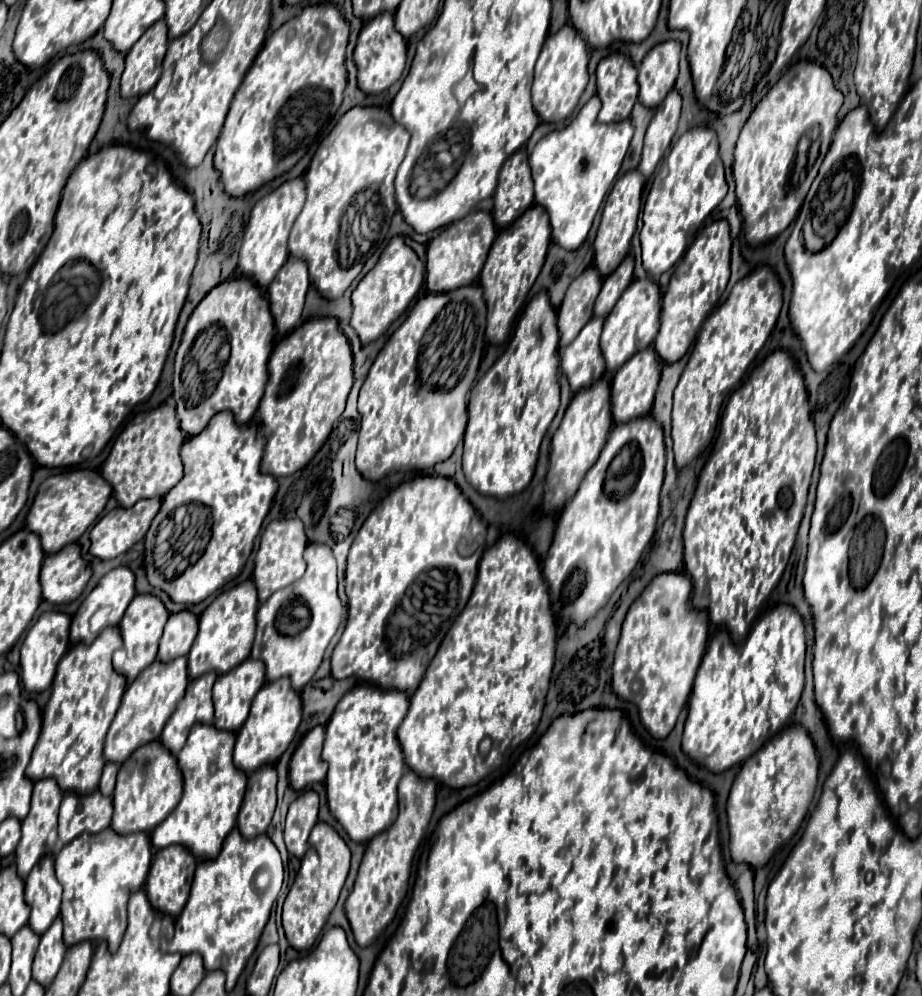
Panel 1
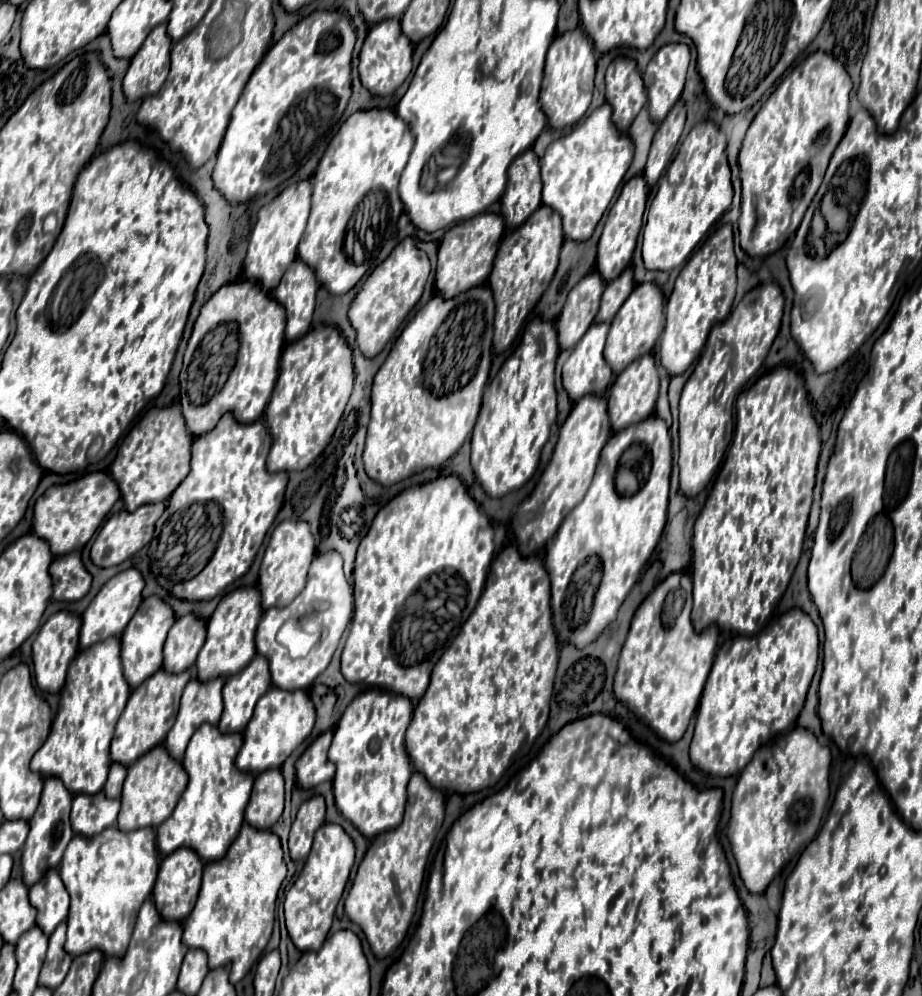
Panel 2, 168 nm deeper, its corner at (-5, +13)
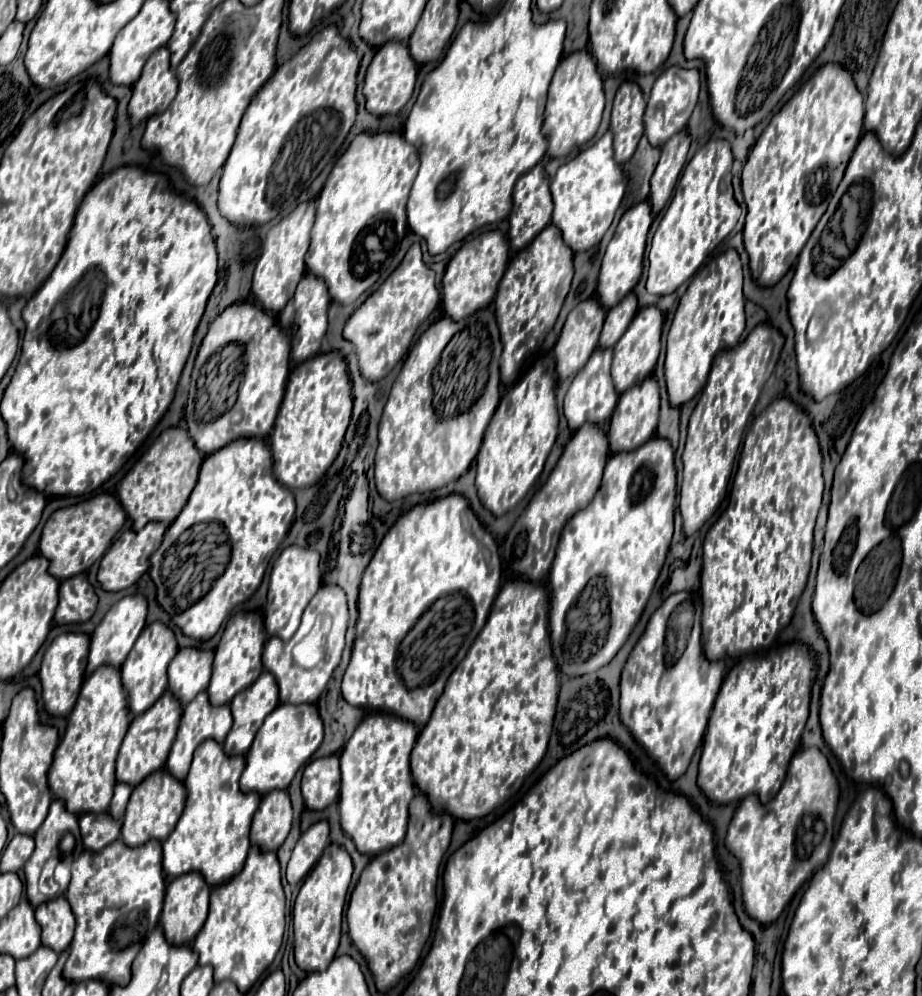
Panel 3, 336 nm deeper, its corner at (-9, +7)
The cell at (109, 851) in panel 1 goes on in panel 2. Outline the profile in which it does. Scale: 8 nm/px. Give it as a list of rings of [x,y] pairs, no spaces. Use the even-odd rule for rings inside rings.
[[[108,827],[92,839],[76,835],[60,863],[60,877],[70,895],[68,939],[64,949],[78,957],[94,949],[106,957],[122,959],[126,955],[132,927],[142,903],[152,895],[158,875],[156,833],[152,827],[124,833],[118,827]]]

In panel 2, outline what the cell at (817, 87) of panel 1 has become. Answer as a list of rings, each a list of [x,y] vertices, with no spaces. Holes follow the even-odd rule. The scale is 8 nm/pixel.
[[[816,51],[782,79],[754,117],[738,157],[742,189],[740,247],[750,257],[776,253],[800,227],[804,211],[814,199],[830,157],[848,127],[850,91],[852,79],[844,65],[832,55]],[[826,129],[828,137],[816,143]],[[802,173],[806,175],[800,177]]]

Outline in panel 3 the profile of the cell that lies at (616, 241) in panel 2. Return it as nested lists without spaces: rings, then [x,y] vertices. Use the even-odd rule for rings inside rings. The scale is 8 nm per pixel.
[[[640,201],[638,205],[630,207],[622,215],[622,219],[620,219],[616,231],[614,231],[614,237],[612,237],[612,241],[606,247],[606,253],[604,253],[604,259],[602,259],[600,277],[598,277],[596,295],[598,295],[598,301],[604,307],[616,305],[616,301],[620,301],[620,297],[628,295],[634,289],[634,285],[638,283],[638,279],[642,275],[642,259],[644,259],[646,235],[648,235],[652,219],[654,219],[654,215],[652,215],[652,209],[650,209],[648,201]]]

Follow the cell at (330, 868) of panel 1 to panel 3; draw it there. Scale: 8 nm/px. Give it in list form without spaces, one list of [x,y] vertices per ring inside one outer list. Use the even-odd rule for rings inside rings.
[[[330,843],[320,861],[314,865],[310,875],[306,877],[304,885],[300,887],[300,893],[294,901],[292,909],[292,923],[294,923],[294,955],[296,965],[302,971],[324,971],[332,957],[336,955],[338,943],[340,943],[340,925],[342,925],[342,913],[344,913],[344,901],[352,877],[352,859],[348,851],[338,845]]]

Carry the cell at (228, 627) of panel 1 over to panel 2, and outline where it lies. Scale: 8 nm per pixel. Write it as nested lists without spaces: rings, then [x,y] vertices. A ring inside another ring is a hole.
[[[254,587],[236,589],[220,601],[220,605],[216,607],[214,615],[208,621],[208,637],[196,661],[196,677],[202,683],[218,679],[218,677],[224,677],[224,679],[232,677],[240,673],[252,661],[252,657],[256,655],[254,633],[256,633],[260,617],[262,617],[260,591]]]

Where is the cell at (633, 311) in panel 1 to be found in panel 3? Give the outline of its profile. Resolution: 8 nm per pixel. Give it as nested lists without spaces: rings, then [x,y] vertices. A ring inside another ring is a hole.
[[[656,305],[642,307],[640,313],[632,319],[632,325],[628,325],[624,337],[614,345],[614,359],[612,359],[612,381],[618,393],[624,389],[640,383],[644,377],[648,377],[656,365],[656,359],[660,355],[660,333],[662,333],[662,321],[664,315]]]

